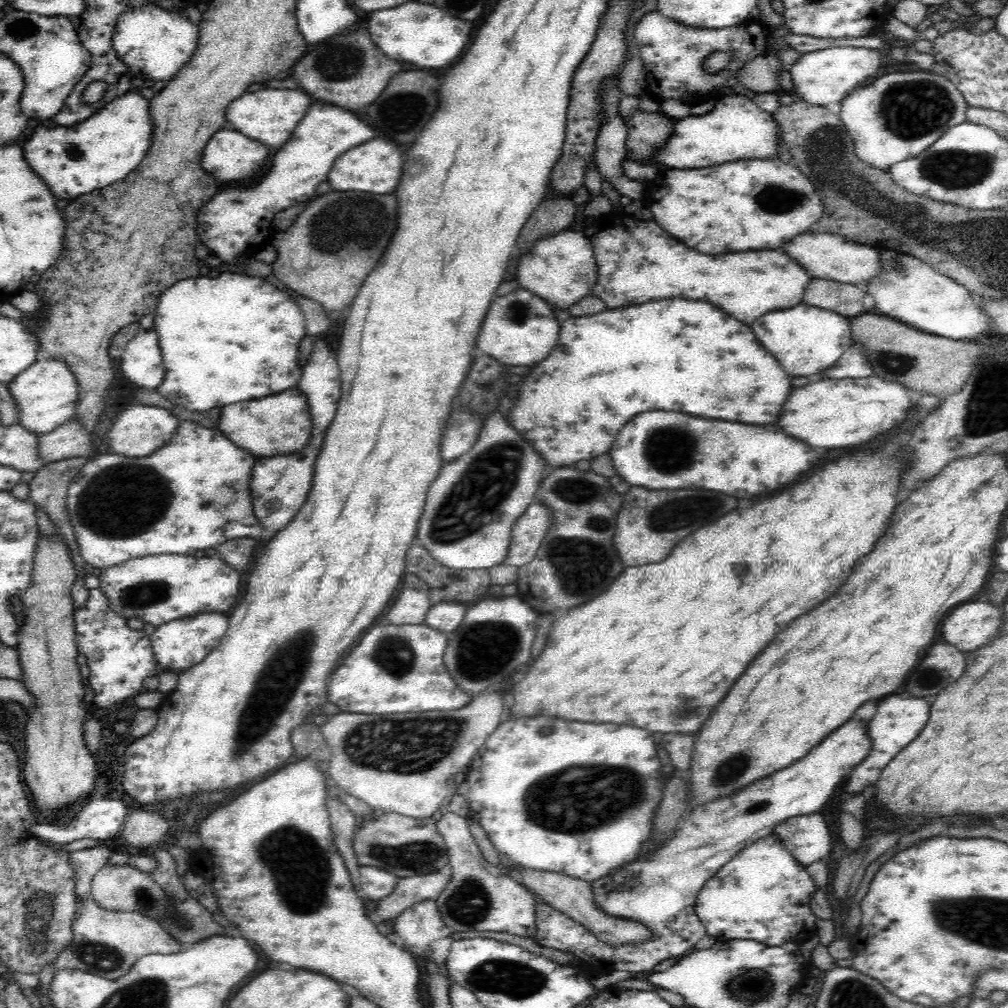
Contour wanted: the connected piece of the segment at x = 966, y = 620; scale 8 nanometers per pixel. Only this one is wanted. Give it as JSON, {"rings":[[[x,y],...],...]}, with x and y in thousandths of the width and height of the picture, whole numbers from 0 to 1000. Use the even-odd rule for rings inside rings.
{"rings":[[[960,597],[948,603],[935,619],[935,631],[954,647],[964,647],[990,631],[994,605],[978,597]]]}

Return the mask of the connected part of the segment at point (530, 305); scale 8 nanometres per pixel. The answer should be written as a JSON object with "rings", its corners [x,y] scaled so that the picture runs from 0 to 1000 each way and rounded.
{"rings":[[[513,286],[491,295],[472,336],[472,349],[488,353],[500,362],[532,363],[534,359],[542,357],[546,347],[553,343],[557,319],[552,315],[556,313],[545,300],[522,287]]]}

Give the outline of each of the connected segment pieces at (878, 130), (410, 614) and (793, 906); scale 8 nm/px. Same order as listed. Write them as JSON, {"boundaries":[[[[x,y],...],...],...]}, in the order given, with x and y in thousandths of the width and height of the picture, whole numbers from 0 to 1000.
{"boundaries":[[[[888,70],[885,73],[875,71],[873,77],[865,83],[859,82],[857,87],[849,87],[834,99],[832,119],[837,123],[848,143],[848,152],[859,163],[873,169],[881,169],[883,165],[901,157],[911,155],[919,147],[923,147],[944,125],[950,125],[958,119],[958,98],[938,75],[926,70]]],[[[411,577],[404,579],[383,609],[385,619],[404,620],[421,619],[421,613],[431,593],[425,593],[423,587],[413,585]]],[[[768,827],[752,832],[739,839],[726,851],[708,871],[692,883],[690,907],[700,920],[701,927],[715,933],[744,932],[760,938],[776,938],[780,936],[794,936],[810,925],[810,910],[803,898],[805,887],[813,880],[808,877],[800,861],[794,859],[778,841],[778,836]]]]}

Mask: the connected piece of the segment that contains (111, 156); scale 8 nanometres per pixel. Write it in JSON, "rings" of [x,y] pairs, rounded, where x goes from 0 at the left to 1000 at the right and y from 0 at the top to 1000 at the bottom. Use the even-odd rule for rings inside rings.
{"rings":[[[125,88],[125,93],[119,93],[107,105],[75,125],[34,129],[22,149],[26,161],[38,177],[48,181],[56,198],[65,198],[105,187],[125,177],[149,149],[153,135],[151,123],[147,98],[141,96],[137,89]],[[73,150],[77,152],[77,157],[68,154]]]}

